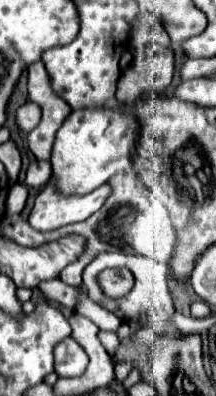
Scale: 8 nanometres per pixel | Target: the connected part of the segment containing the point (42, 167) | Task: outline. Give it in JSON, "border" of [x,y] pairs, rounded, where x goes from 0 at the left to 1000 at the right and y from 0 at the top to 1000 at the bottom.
{"border":[[[153,409],[125,429],[125,444],[116,444],[116,470],[125,475],[162,475],[181,480],[181,470],[199,460],[218,460],[236,449],[236,414],[218,409]]]}

